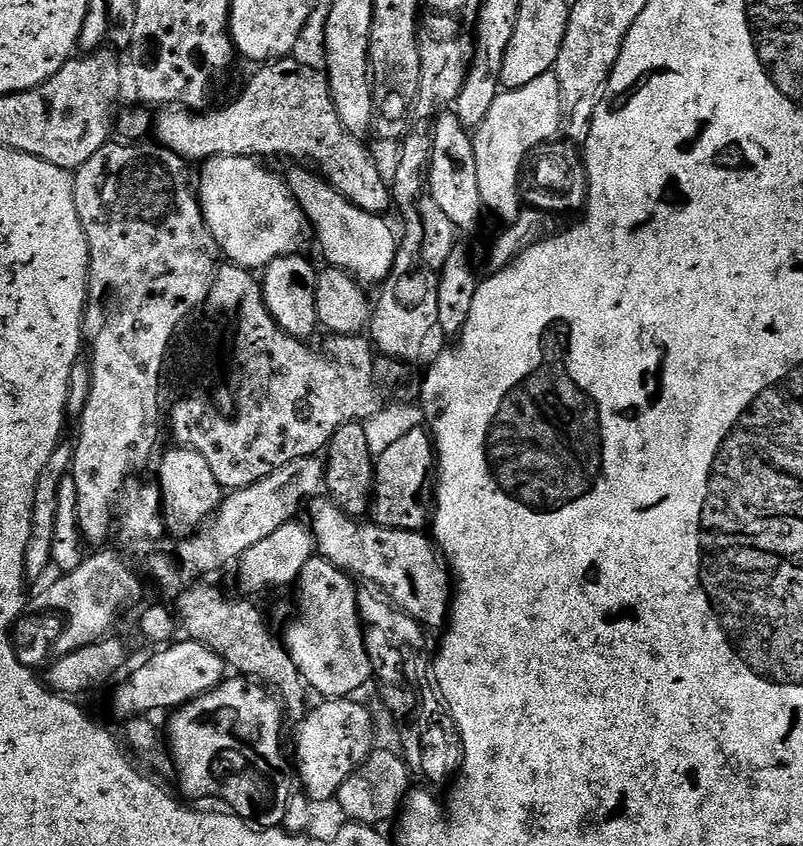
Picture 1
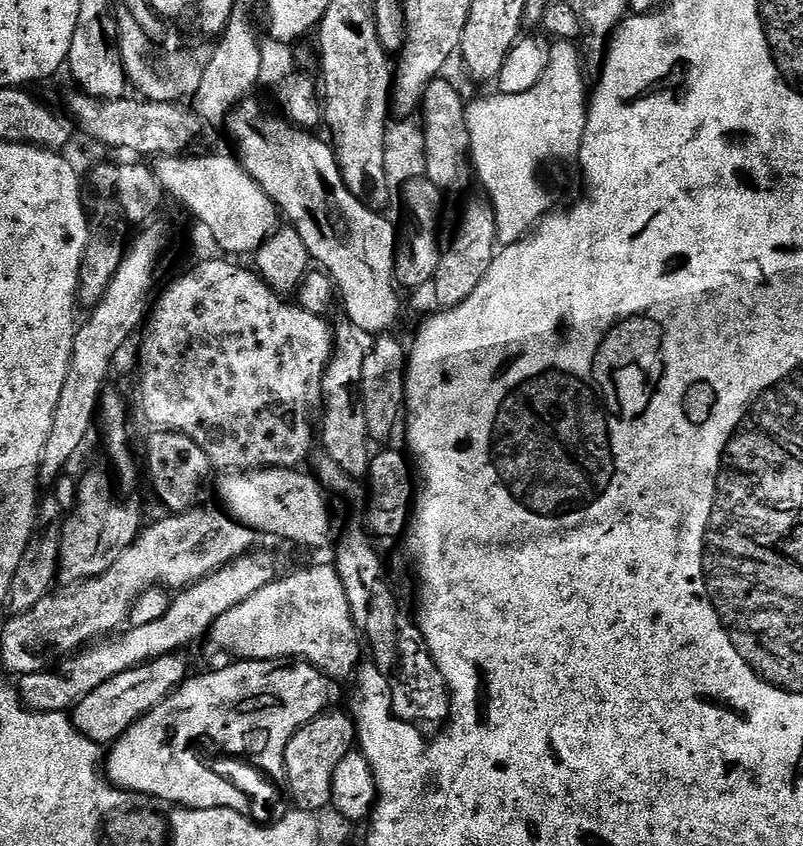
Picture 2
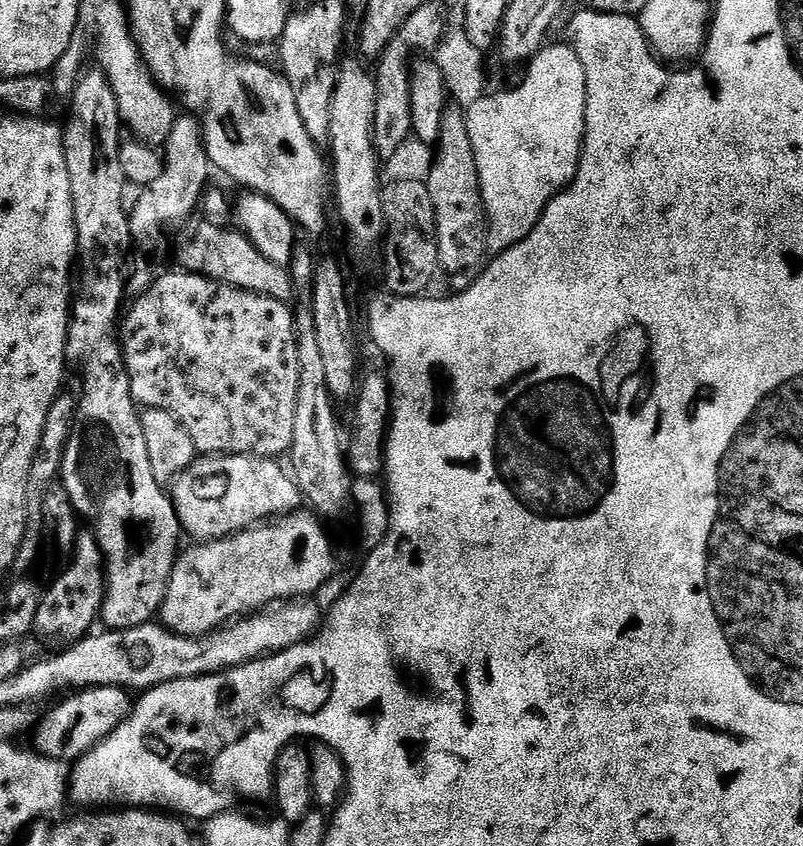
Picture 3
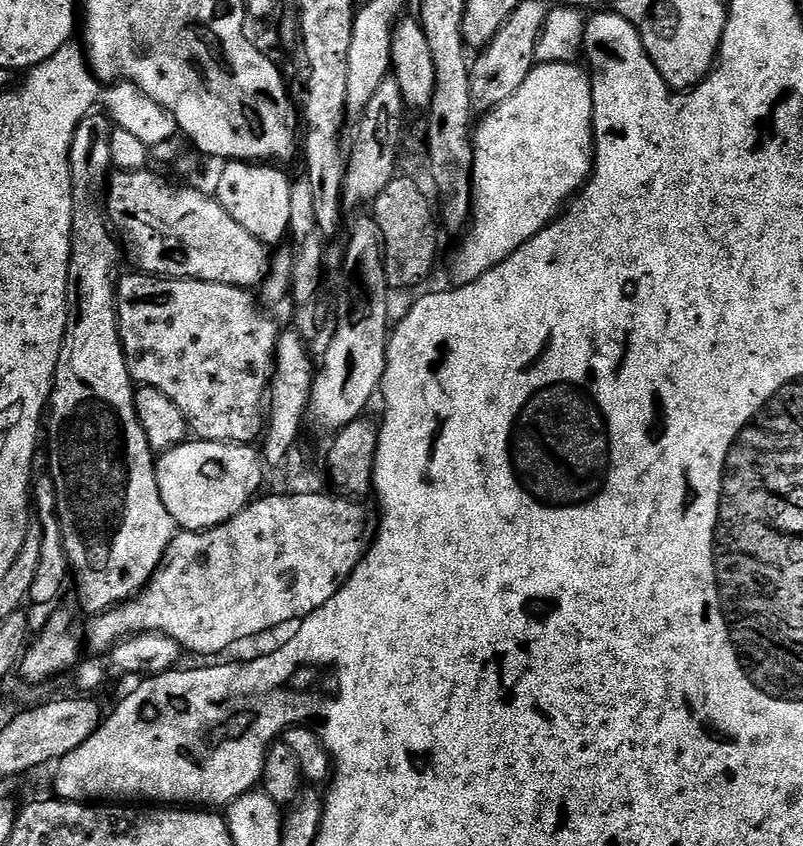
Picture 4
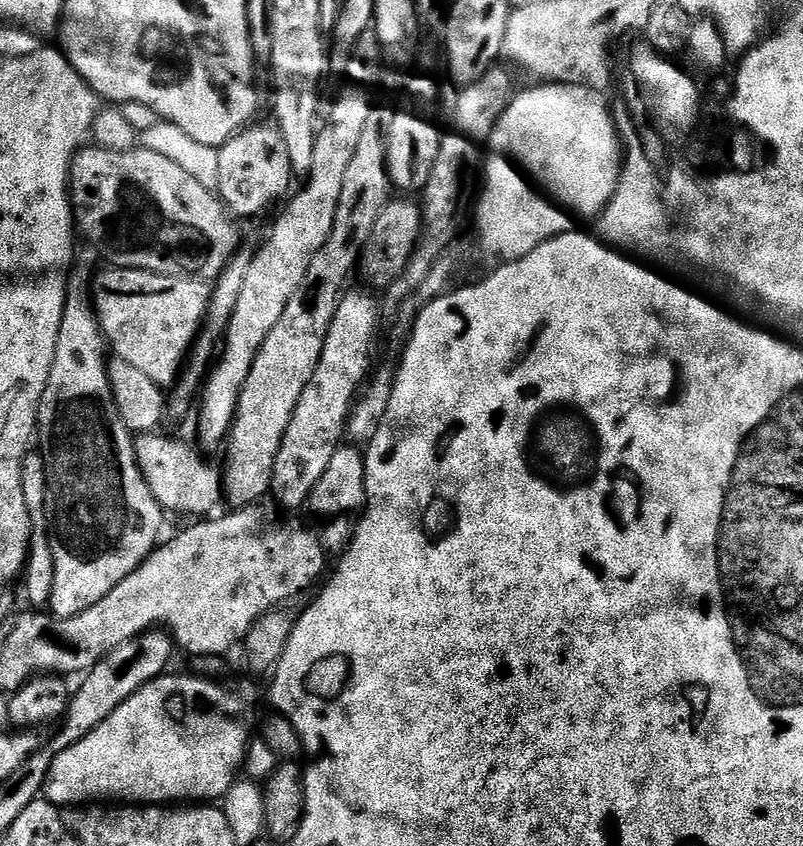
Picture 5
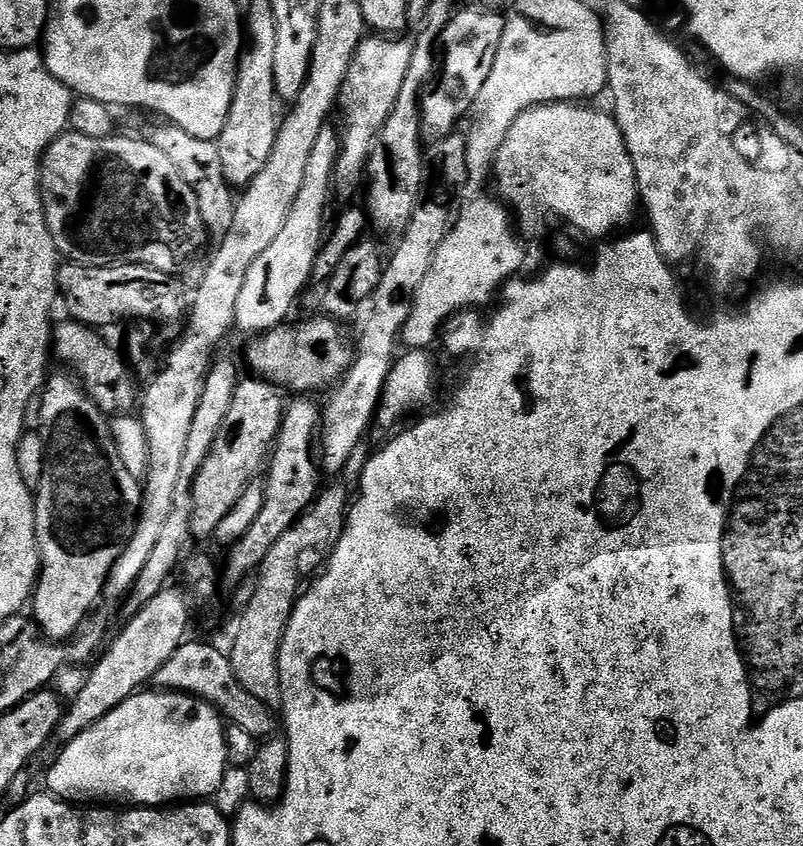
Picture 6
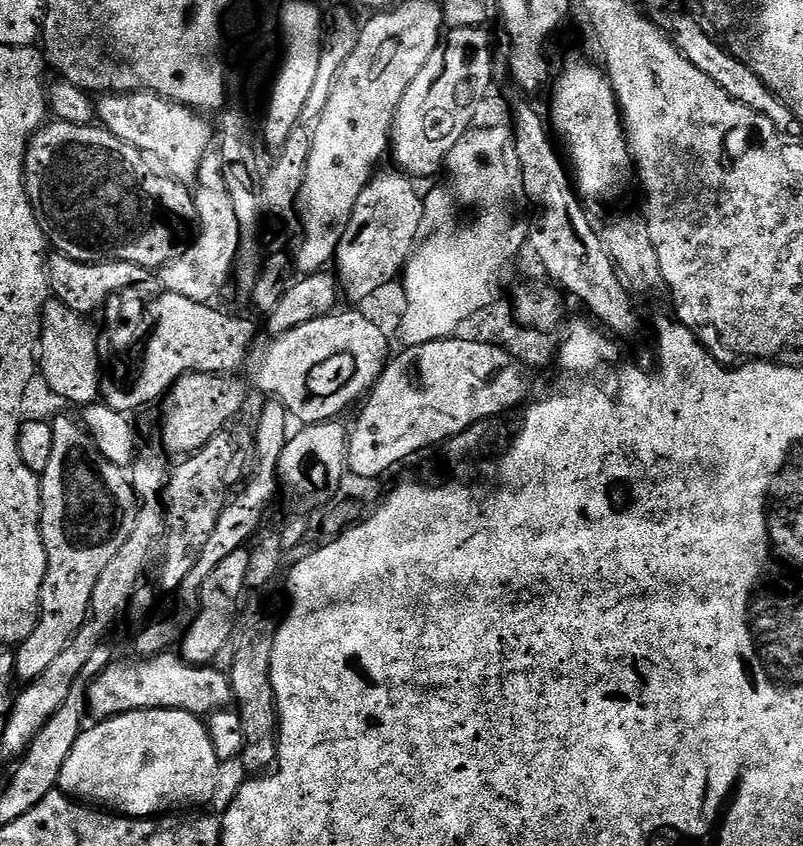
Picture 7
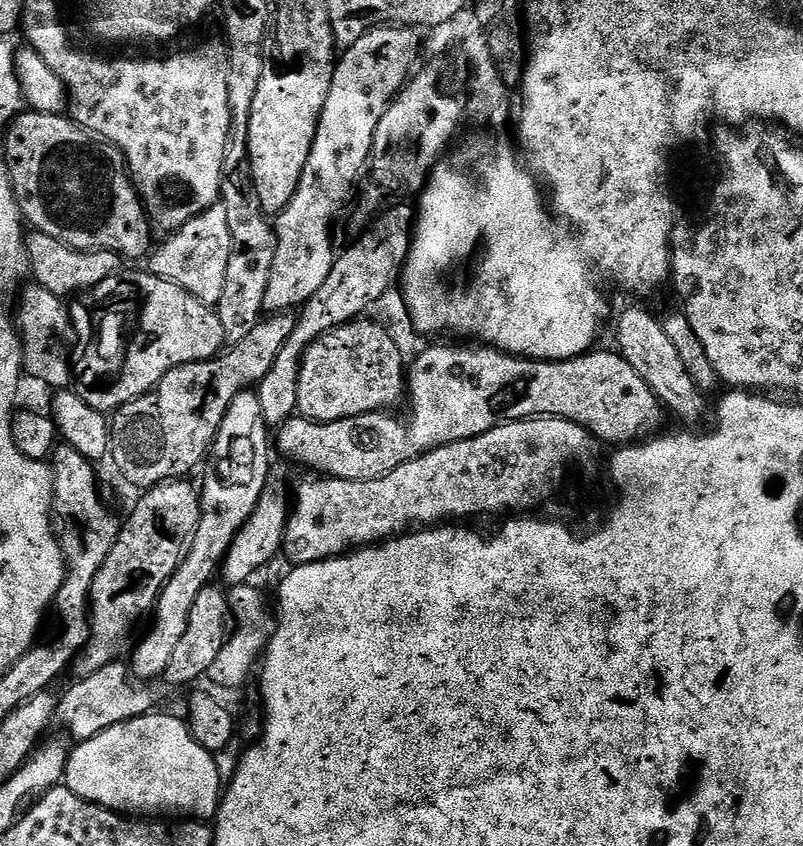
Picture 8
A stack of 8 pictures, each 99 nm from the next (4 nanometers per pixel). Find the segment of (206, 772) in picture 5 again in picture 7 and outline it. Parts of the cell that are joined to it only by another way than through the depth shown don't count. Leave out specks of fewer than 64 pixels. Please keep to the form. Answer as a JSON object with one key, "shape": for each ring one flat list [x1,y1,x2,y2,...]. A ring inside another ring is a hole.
{"shape":[[151,708,112,716,85,727,63,764,59,789,84,802,95,802,122,816,155,818,210,801,220,780,222,762,214,754,214,742,203,719,182,710]]}

